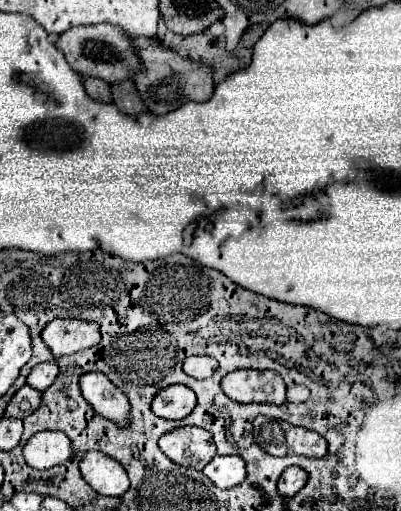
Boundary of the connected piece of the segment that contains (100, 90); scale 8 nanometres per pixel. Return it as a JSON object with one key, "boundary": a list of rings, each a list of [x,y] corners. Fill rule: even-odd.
{"boundary":[[[84,78],[84,88],[86,92],[94,98],[94,100],[100,100],[100,102],[110,102],[112,96],[110,96],[110,84],[100,80],[100,78]]]}

